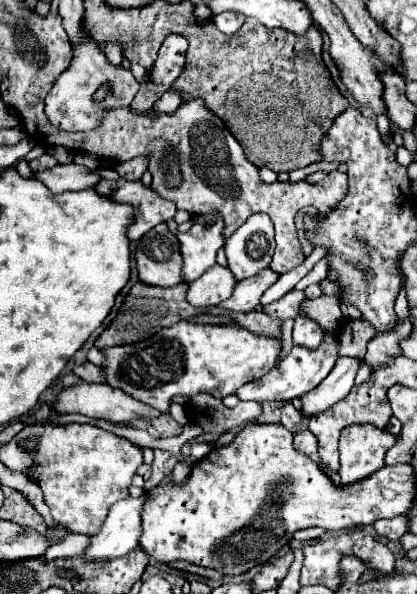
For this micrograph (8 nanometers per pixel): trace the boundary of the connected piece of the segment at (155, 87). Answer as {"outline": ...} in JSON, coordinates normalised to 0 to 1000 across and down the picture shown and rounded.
{"outline":[[[405,59],[386,82],[376,106],[353,120],[353,126],[338,136],[333,157],[324,160],[314,184],[333,194],[367,184],[367,173],[410,150],[410,143],[424,136],[424,130],[444,116],[444,89],[448,89],[448,66],[439,59]]]}

